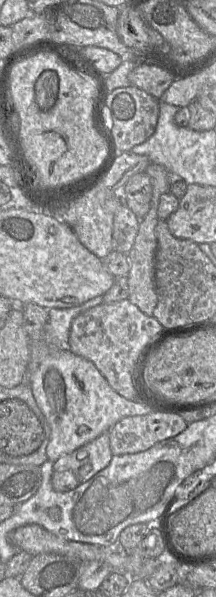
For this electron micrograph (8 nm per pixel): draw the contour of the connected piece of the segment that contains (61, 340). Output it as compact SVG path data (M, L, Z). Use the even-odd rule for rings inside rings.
M97 296L75 307L48 309L48 321L44 327L45 340L61 349L67 349L72 320L84 311L102 303L103 296Z

